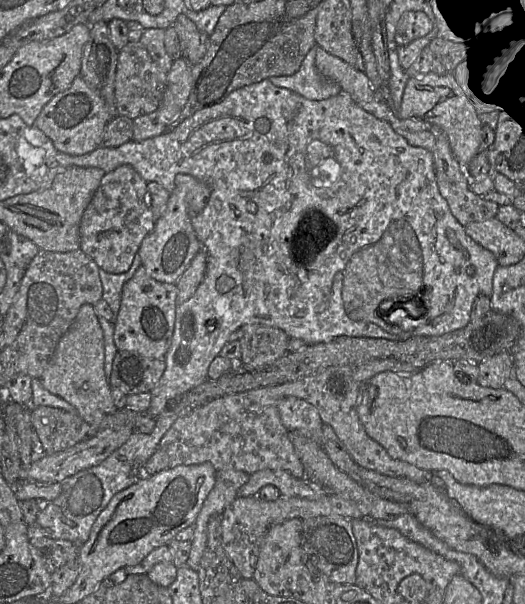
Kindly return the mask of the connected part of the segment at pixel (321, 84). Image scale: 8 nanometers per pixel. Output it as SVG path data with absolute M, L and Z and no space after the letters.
M315 44L311 48L295 74L272 77L270 78L271 82L277 87L288 89L310 100L323 100L337 95L341 91L340 87L335 82L320 75L316 67L318 47Z

